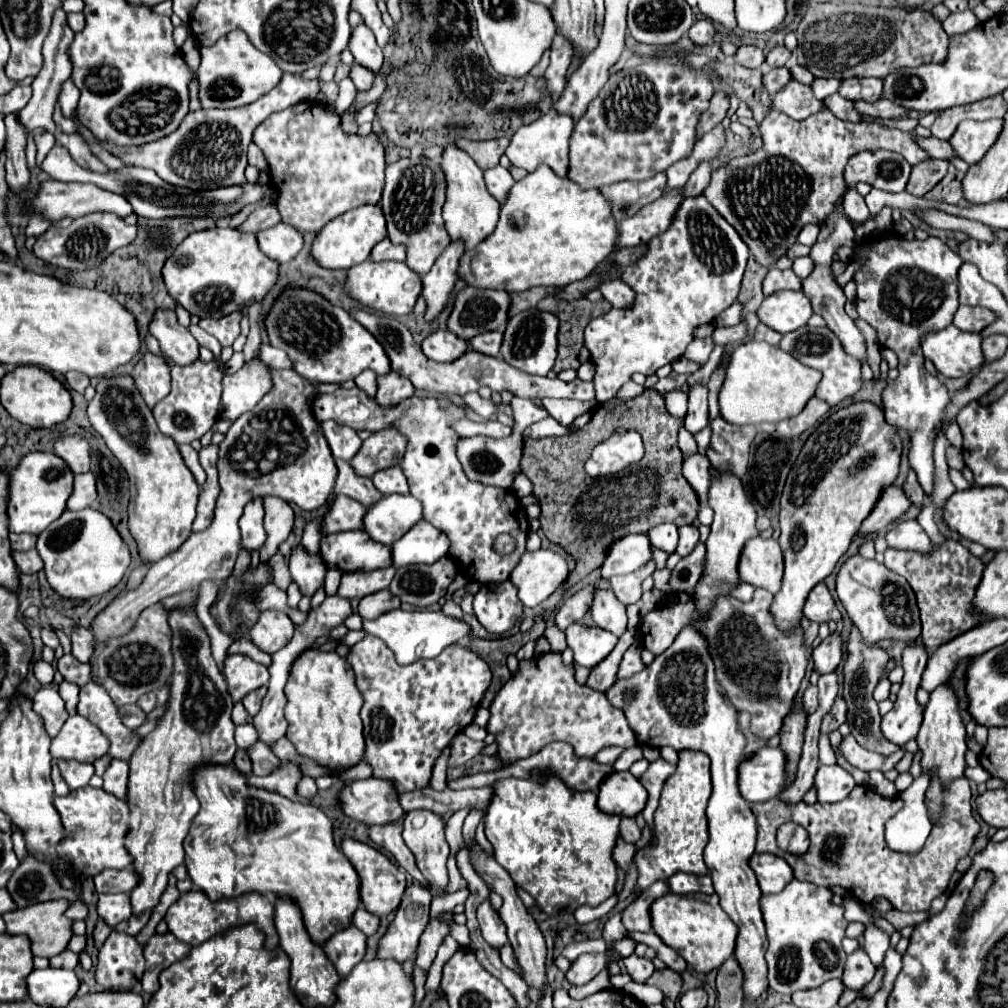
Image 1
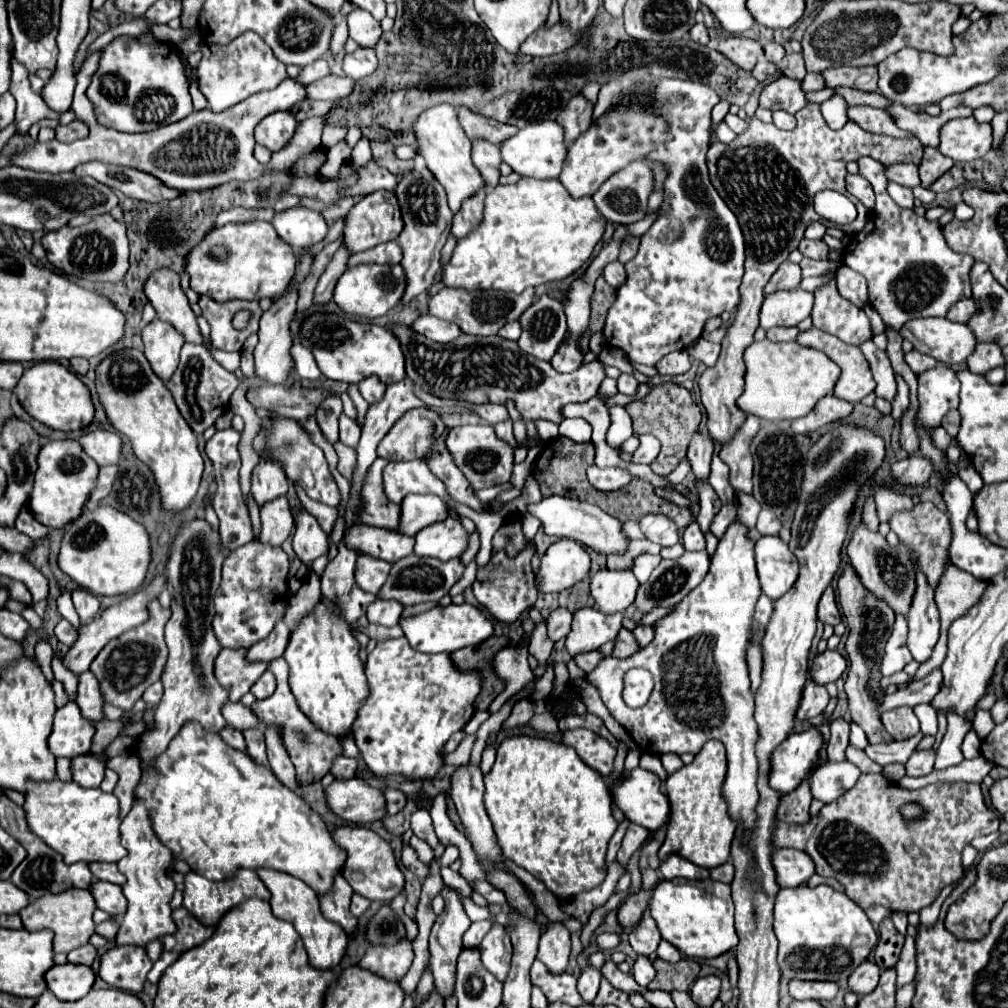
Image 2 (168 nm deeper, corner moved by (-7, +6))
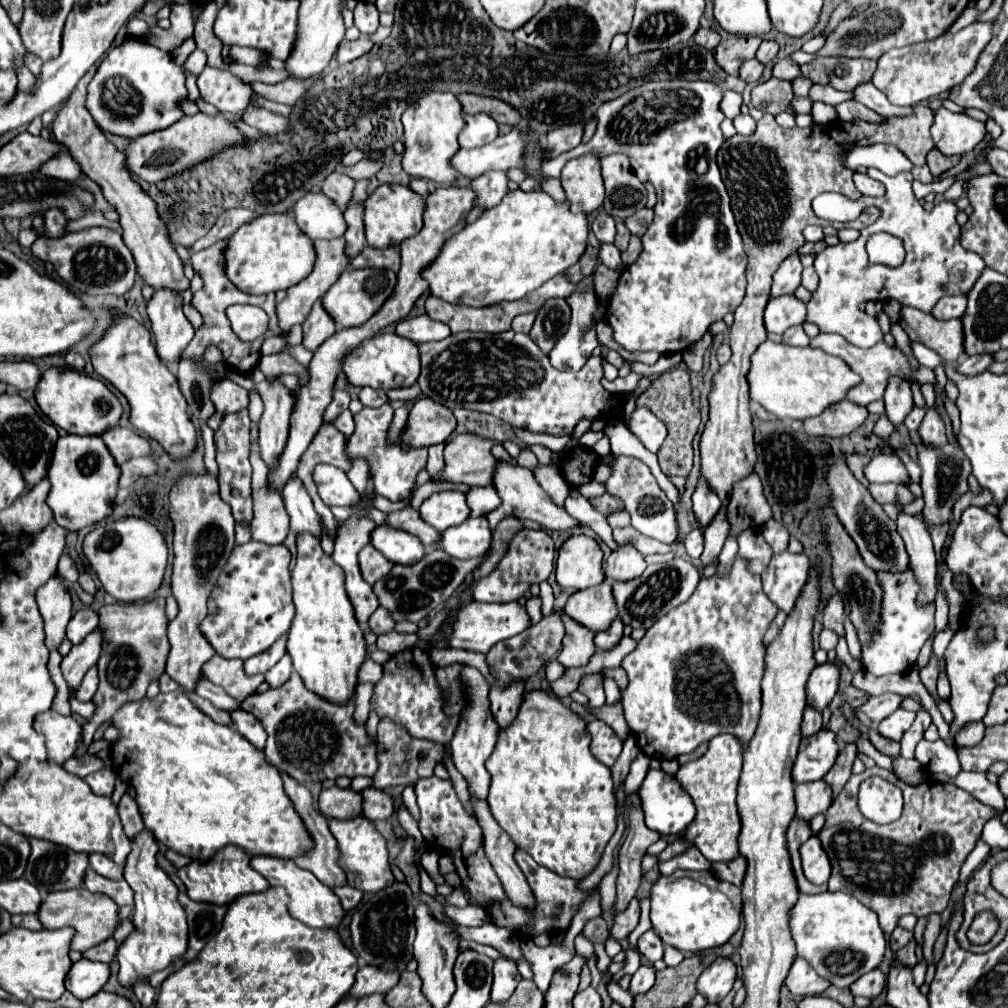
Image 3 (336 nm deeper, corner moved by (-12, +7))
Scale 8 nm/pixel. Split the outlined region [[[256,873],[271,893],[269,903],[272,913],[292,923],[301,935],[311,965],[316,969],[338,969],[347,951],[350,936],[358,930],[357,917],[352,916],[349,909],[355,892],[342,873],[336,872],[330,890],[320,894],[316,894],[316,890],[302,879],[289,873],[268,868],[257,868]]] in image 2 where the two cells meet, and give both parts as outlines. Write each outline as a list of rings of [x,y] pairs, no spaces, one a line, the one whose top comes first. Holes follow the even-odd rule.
[[[257,868],[256,873],[271,893],[269,903],[272,913],[275,917],[292,923],[301,935],[311,965],[316,969],[338,969],[347,951],[350,935],[346,934],[338,923],[330,921],[322,914],[319,894],[316,894],[316,890],[289,873],[268,868]]]
[[[336,872],[329,891],[319,894],[322,914],[334,921],[350,936],[358,930],[357,917],[352,916],[349,909],[354,890],[341,872]]]

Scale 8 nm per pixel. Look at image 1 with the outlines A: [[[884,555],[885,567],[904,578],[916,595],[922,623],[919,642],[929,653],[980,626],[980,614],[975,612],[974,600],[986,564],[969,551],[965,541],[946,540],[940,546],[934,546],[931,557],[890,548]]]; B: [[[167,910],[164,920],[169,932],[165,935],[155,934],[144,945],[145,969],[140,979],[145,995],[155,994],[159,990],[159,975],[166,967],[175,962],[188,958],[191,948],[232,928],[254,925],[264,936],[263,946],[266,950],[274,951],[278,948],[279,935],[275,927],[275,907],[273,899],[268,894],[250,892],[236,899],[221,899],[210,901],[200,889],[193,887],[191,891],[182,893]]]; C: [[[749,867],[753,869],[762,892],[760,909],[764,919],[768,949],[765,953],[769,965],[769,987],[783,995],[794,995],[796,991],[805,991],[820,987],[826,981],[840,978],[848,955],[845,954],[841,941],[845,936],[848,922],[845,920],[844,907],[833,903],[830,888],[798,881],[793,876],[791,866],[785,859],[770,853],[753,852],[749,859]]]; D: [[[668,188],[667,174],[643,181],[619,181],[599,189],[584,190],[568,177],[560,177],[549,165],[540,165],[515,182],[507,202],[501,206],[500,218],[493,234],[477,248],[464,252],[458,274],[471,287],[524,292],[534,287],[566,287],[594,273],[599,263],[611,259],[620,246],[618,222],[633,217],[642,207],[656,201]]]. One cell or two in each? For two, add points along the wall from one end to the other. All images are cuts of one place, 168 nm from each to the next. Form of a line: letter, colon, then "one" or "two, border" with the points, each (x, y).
A: one
B: two, border (169, 932), (180, 940), (191, 947)
C: two, border (793, 877), (779, 892), (762, 894)
D: two, border (600, 190), (611, 203), (612, 213), (617, 222)

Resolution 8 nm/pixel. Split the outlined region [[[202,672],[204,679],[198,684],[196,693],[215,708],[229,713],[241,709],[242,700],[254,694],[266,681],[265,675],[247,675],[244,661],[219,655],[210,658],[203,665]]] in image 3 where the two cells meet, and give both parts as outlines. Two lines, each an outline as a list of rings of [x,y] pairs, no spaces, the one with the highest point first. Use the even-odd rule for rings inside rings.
[[[215,655],[202,667],[204,679],[227,691],[233,699],[245,700],[254,694],[259,685],[265,682],[265,675],[249,676],[244,671],[244,661],[240,659],[226,659]]]
[[[202,679],[197,686],[196,693],[201,698],[211,702],[219,710],[230,713],[234,710],[241,709],[239,700],[233,699],[232,696],[227,694],[225,689],[212,684],[209,680]]]

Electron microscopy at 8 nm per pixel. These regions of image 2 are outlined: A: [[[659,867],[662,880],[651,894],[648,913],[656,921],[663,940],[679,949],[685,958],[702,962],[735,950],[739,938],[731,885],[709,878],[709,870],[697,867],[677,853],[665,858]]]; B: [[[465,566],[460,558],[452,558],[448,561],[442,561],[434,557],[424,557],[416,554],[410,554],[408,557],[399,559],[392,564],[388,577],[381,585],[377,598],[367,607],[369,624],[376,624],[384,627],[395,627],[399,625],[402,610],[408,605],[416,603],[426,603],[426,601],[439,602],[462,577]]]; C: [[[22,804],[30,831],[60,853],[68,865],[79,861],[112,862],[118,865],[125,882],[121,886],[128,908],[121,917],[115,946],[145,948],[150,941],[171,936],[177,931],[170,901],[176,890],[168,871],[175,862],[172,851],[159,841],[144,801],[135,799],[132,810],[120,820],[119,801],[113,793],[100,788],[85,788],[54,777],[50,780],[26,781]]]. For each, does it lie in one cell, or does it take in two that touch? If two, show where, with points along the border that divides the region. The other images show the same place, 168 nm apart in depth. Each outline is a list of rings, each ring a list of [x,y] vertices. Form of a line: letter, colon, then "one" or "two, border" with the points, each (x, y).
A: two, border (708, 878), (691, 879), (684, 876), (676, 876), (662, 879)
B: two, border (377, 598), (397, 600), (404, 607)
C: two, border (121, 820), (119, 824), (120, 842), (126, 854), (117, 864)

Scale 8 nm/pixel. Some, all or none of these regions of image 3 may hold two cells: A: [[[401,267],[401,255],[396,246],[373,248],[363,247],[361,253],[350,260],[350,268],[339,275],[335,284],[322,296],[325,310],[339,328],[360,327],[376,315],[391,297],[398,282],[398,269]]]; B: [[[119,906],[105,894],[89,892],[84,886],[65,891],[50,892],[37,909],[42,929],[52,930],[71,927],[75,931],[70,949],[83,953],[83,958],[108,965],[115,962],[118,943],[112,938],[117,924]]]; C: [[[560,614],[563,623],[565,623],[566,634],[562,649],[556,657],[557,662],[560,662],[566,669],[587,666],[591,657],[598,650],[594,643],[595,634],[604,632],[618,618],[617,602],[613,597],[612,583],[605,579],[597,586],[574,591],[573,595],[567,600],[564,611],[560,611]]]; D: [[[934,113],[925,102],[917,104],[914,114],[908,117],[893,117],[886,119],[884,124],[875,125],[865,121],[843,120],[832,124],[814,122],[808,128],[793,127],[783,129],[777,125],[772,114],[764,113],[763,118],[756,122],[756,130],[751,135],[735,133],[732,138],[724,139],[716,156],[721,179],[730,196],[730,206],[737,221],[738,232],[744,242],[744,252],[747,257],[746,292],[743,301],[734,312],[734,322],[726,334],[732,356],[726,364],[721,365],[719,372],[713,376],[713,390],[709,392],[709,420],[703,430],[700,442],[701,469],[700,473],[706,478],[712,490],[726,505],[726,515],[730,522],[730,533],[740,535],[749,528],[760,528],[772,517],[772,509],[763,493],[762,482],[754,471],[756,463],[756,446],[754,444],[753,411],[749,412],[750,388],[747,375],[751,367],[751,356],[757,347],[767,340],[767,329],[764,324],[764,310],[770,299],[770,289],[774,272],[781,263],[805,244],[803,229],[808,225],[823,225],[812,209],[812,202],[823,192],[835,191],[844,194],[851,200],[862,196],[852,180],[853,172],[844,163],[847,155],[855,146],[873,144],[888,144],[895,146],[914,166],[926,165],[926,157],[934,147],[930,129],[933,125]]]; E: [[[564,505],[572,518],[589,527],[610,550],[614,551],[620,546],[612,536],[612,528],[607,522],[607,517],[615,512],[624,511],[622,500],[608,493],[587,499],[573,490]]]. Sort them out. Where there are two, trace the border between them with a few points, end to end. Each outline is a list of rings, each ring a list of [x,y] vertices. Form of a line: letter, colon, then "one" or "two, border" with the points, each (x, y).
A: two, border (350, 268), (378, 267), (392, 269), (396, 273)
B: two, border (111, 937), (96, 944), (81, 952)
C: two, border (564, 610), (566, 614), (595, 633)
D: two, border (753, 471), (744, 478), (741, 478), (731, 488), (727, 505)
E: two, border (589, 499), (588, 501), (606, 517)

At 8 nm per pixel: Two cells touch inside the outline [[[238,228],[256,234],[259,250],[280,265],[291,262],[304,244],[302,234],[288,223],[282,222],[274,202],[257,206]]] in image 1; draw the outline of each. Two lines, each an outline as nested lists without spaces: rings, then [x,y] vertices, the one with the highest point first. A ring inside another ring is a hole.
[[[271,202],[270,205],[257,206],[238,228],[241,231],[256,234],[258,231],[277,226],[277,223],[282,223],[282,218],[274,202]]]
[[[277,223],[256,233],[257,244],[266,257],[284,265],[299,254],[304,244],[302,234],[288,223]]]

